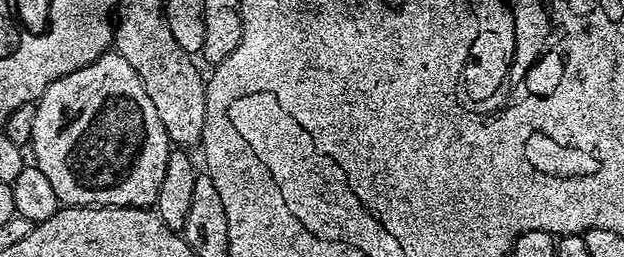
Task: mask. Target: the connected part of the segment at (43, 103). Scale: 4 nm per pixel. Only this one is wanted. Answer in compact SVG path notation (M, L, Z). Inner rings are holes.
M107 52L92 64L60 76L44 91L36 103L36 121L28 143L34 149L33 165L48 176L62 206L145 206L153 207L160 196L164 168L172 143L160 116L152 104L152 96L144 88L136 68L117 52Z

